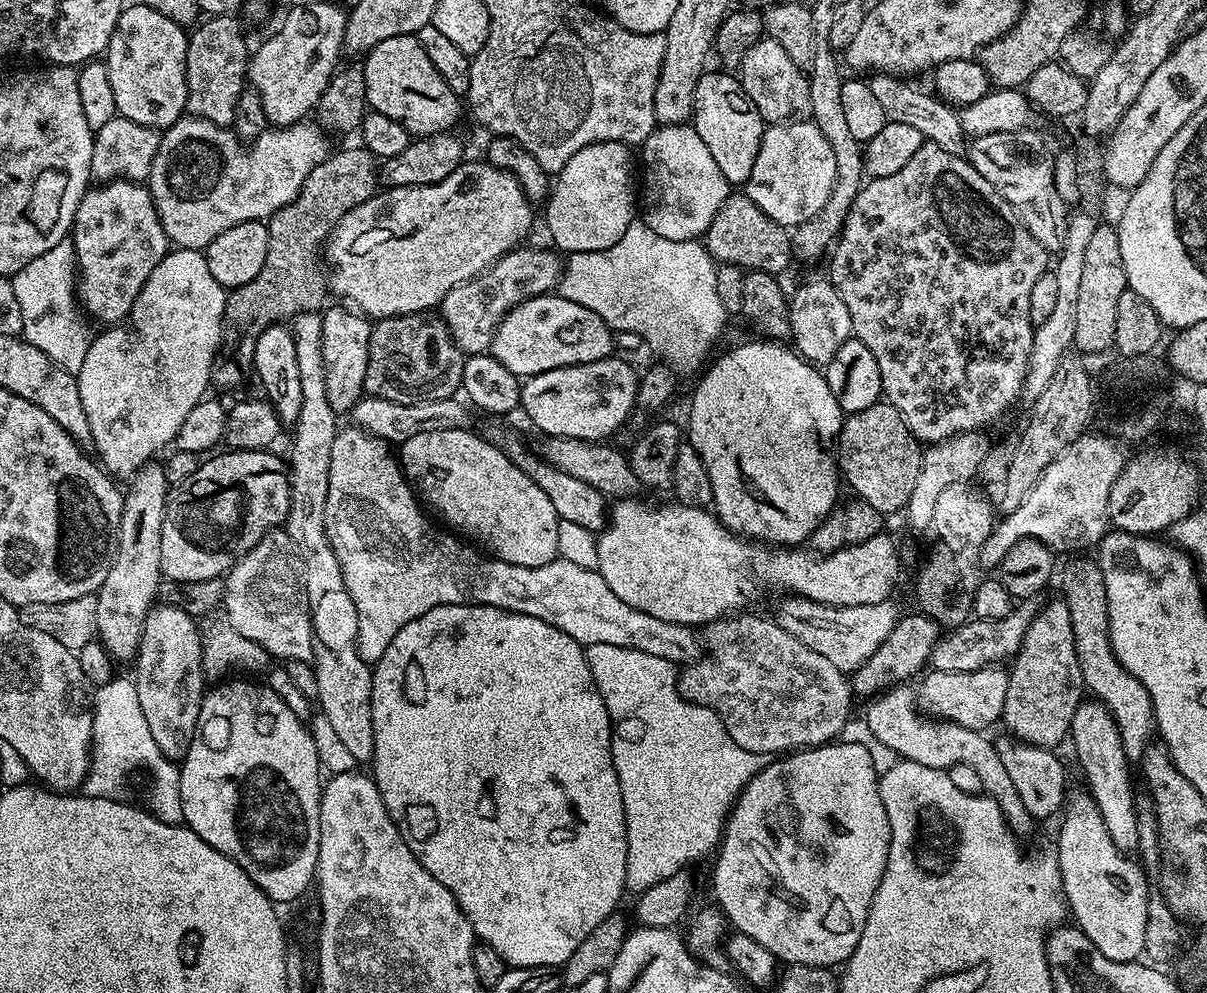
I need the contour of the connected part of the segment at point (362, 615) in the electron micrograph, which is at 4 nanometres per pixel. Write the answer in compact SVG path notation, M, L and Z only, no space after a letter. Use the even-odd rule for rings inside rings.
M341 427L337 431L330 453L326 530L330 546L338 558L346 590L350 590L350 598L354 598L354 606L358 610L356 649L369 666L375 665L376 660L386 654L386 646L394 642L394 634L398 634L398 630L402 630L406 622L426 614L426 610L434 610L439 604L485 604L507 612L526 614L530 618L542 618L542 622L558 626L558 630L570 634L570 638L585 646L626 646L642 650L642 654L654 654L654 658L666 658L677 666L687 666L700 659L702 640L695 627L662 622L662 618L654 618L651 614L642 614L642 610L634 610L634 606L622 602L622 598L618 598L618 594L614 594L614 590L606 586L595 567L584 568L581 564L563 558L554 559L546 566L514 566L477 550L459 535L445 530L439 523L431 524L424 517L425 509L413 485L404 476L400 461L394 455L393 445L362 428L347 427Z

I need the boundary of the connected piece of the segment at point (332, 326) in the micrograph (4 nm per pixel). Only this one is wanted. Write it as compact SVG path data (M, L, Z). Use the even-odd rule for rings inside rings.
M328 306L322 312L322 362L325 370L326 398L330 398L330 406L338 414L351 413L353 406L365 395L366 362L370 354L372 333L369 317L351 307L348 308Z

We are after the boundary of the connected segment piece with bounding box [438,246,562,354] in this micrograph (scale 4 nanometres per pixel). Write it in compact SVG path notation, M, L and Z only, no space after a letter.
M521 246L507 252L505 256L491 264L485 272L454 286L446 298L438 305L438 314L452 331L454 342L465 354L484 354L491 349L492 339L505 314L523 300L532 296L551 293L559 285L562 275L562 260L555 251Z

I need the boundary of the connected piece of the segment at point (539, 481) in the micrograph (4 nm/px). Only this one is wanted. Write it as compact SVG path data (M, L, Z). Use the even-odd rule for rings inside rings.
M494 428L488 433L488 438L496 447L503 450L506 456L546 494L550 502L553 503L556 516L560 520L577 523L578 526L583 526L594 533L599 533L607 524L607 497L596 490L594 486L581 482L578 478L571 477L570 474L563 473L553 464L546 463L537 451L533 449L531 451L525 442L510 430Z

